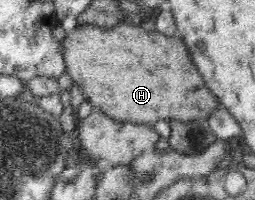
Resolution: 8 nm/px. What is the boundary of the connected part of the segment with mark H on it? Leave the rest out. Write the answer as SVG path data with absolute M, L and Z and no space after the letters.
M124 24L124 30L114 27L110 28L110 30L102 30L102 28L98 28L98 26L78 25L70 32L66 32L64 40L61 42L61 53L63 54L63 61L65 62L65 71L70 75L72 82L79 84L85 100L89 100L93 108L102 109L108 116L115 117L116 120L130 121L138 124L155 124L158 120L171 119L179 119L180 122L184 123L199 122L208 120L208 118L220 108L218 97L203 81L203 76L199 70L196 70L194 59L192 59L191 53L187 49L187 45L182 37L178 35L166 36L158 30L149 31L144 26L139 27L137 24L134 28L127 28L126 24Z

